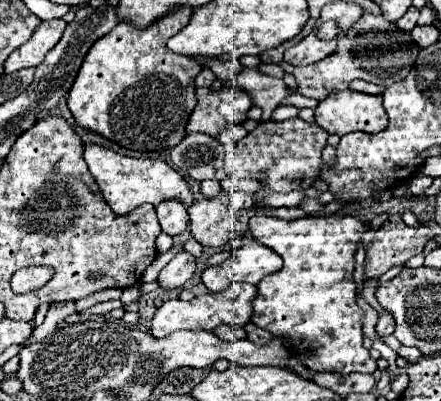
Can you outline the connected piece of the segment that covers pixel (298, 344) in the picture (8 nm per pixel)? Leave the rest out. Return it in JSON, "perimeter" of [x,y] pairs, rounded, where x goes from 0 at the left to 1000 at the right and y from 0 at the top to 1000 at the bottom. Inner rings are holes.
{"perimeter":[[[571,539],[567,579],[571,589],[617,618],[639,638],[639,673],[603,688],[585,703],[585,738],[576,748],[571,803],[585,818],[608,823],[621,838],[649,838],[649,858],[685,893],[685,908],[707,923],[757,923],[776,933],[825,928],[844,933],[857,913],[839,878],[821,863],[821,803],[825,778],[807,758],[812,708],[798,693],[803,678],[803,638],[830,579],[830,559],[807,539],[717,539],[717,544],[680,544],[680,549],[635,549],[621,539]]]}

